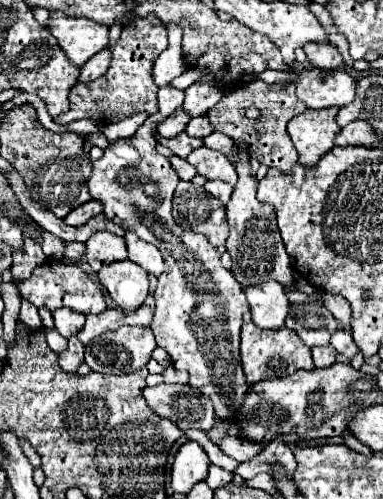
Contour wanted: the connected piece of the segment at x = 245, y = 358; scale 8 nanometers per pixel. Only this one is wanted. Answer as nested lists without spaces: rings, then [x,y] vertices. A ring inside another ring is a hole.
[[[251,315],[245,317],[243,327],[241,327],[241,363],[243,363],[243,373],[249,385],[261,381],[261,379],[271,379],[271,377],[285,377],[289,373],[295,373],[297,369],[311,371],[315,369],[313,359],[311,359],[311,349],[293,333],[293,329],[275,329],[275,331],[265,331],[259,329],[253,321]],[[273,363],[273,367],[271,367]]]

